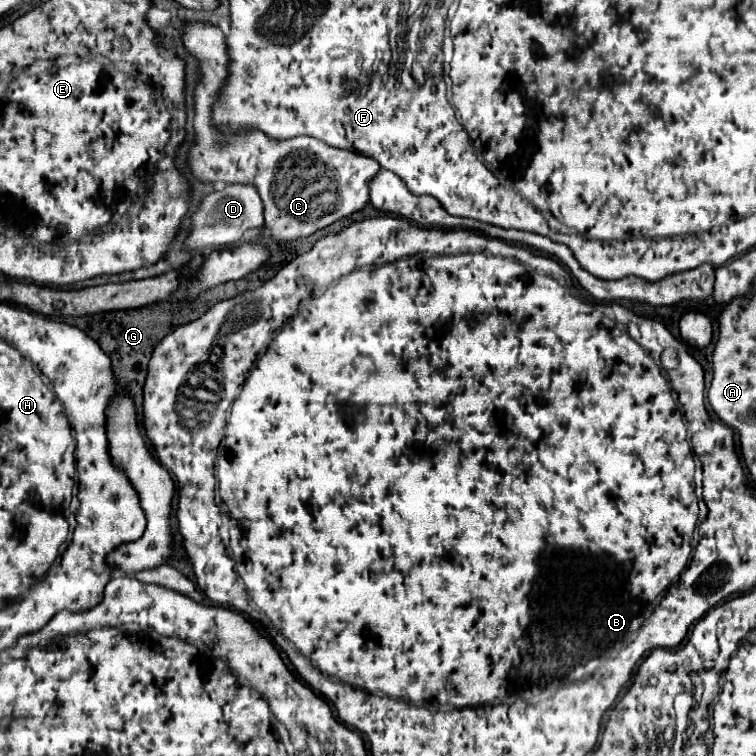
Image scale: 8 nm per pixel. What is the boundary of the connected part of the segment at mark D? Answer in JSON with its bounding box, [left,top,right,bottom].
[186,184,264,250]

